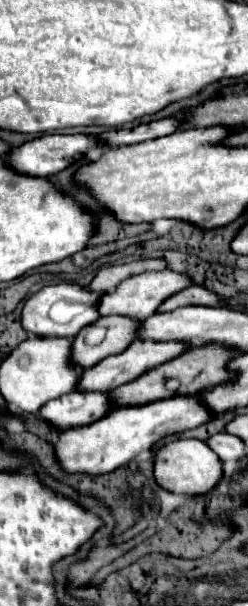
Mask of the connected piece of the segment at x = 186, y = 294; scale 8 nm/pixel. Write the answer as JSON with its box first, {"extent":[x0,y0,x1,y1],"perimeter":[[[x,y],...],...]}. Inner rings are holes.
{"extent":[158,286,224,312],"perimeter":[[[190,286],[170,296],[170,300],[166,300],[162,308],[158,308],[158,312],[170,312],[182,306],[222,306],[222,304],[224,302],[214,292],[208,292],[206,288],[200,288],[200,286]]]}

